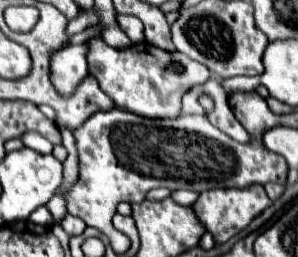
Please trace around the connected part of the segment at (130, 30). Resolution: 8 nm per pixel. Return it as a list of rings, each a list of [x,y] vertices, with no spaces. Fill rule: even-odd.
[[[118,16],[118,26],[122,26],[122,30],[124,30],[124,34],[134,42],[134,44],[138,44],[138,42],[142,42],[144,40],[144,26],[142,26],[142,22],[138,20],[138,18],[134,18],[134,16]]]

